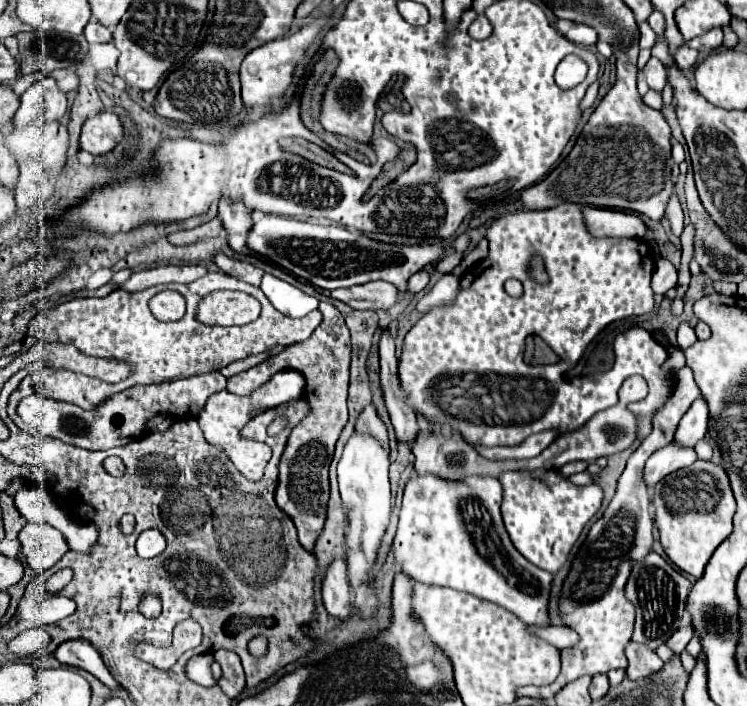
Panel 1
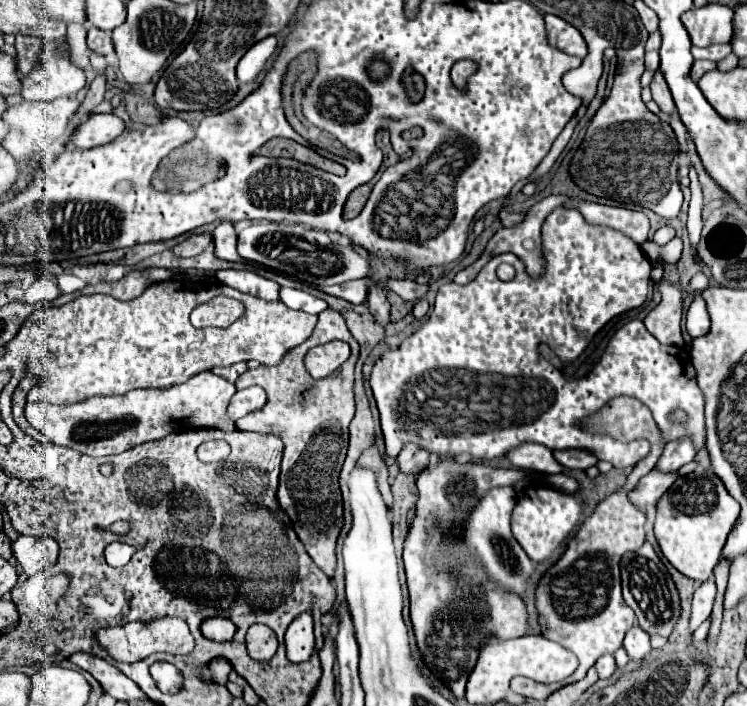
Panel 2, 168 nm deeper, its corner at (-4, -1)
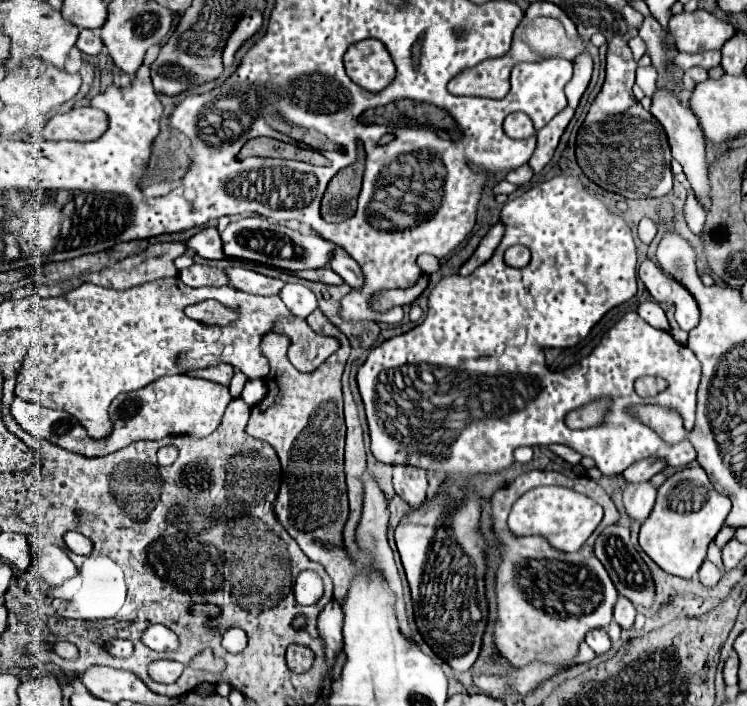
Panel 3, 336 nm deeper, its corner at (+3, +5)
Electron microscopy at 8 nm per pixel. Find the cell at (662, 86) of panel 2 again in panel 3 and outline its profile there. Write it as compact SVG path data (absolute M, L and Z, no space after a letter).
M661 88L655 90L651 96L651 114L663 124L669 146L673 150L673 158L683 166L683 172L687 174L687 180L691 182L691 188L695 190L695 196L707 206L709 204L709 180L707 180L707 166L705 166L705 136L699 128L699 120L693 112L689 112L687 106L683 106L671 92L663 92Z

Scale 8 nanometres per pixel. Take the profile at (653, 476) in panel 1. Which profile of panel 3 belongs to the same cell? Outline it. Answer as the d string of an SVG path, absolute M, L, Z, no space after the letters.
M649 480L643 484L627 482L623 488L623 504L625 504L627 514L633 520L643 522L655 504L655 496L657 496L657 488Z

